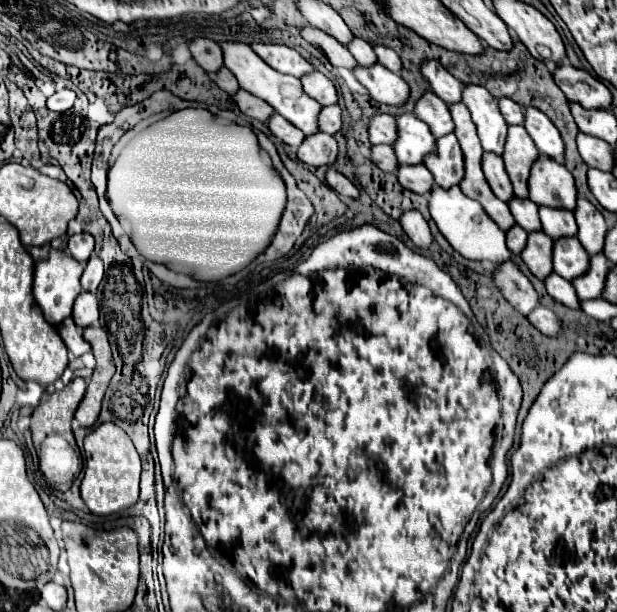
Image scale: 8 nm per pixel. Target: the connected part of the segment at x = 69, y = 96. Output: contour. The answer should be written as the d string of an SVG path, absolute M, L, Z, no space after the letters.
M55 72L51 73L52 79L56 82L56 93L54 93L50 98L47 98L46 105L49 110L54 112L67 112L67 110L75 109L75 102L78 100L88 100L85 94L76 93L72 90L65 88L65 85L68 84L66 76L59 76Z

